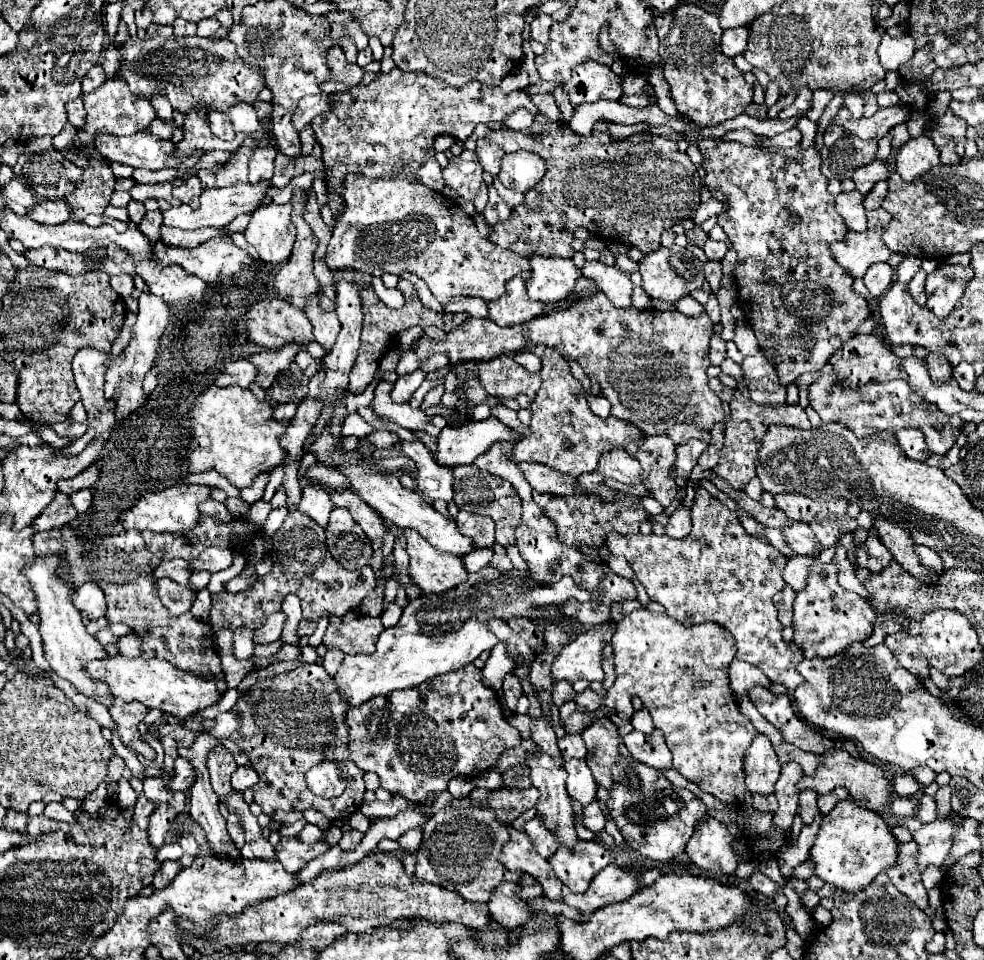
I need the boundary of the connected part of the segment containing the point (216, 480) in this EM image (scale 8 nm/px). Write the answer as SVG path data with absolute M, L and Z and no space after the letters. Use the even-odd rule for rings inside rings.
M209 470L209 472L203 472L203 474L189 474L185 482L189 482L189 484L191 482L197 482L197 484L205 484L205 486L217 486L217 488L221 488L231 498L239 498L239 494L241 494L235 486L231 486L227 482L227 478L223 478L215 470Z

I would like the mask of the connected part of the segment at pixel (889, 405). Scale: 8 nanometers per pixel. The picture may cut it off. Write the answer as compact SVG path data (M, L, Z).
M823 374L809 388L809 404L821 416L823 422L839 422L849 426L857 436L867 436L875 430L901 430L919 428L931 452L947 454L961 433L965 421L957 416L945 416L935 404L925 402L905 380L895 380L893 384L867 384L863 390L849 390L839 384L837 374Z

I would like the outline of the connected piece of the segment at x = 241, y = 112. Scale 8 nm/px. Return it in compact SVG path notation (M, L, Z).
M237 102L233 108L229 108L229 120L235 132L255 132L259 128L257 112L247 102Z

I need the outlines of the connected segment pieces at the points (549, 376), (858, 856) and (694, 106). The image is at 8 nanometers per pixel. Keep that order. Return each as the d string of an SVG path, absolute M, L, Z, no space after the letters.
M547 348L541 356L541 364L543 384L537 392L537 398L531 403L531 432L513 448L513 460L539 462L557 472L579 478L585 472L597 470L603 452L625 448L633 440L645 440L645 434L637 426L615 416L611 418L611 424L607 424L589 410L581 384L571 376L569 364L557 350Z
M849 798L837 802L837 806L823 818L809 858L815 862L815 876L823 882L845 892L859 892L867 888L881 870L897 860L897 840L877 812L861 808Z
M679 6L653 20L659 36L659 54L665 60L665 78L671 86L675 108L685 118L699 124L699 128L715 126L741 114L741 108L753 100L753 88L745 82L743 74L721 52L721 26L717 14L701 6Z

